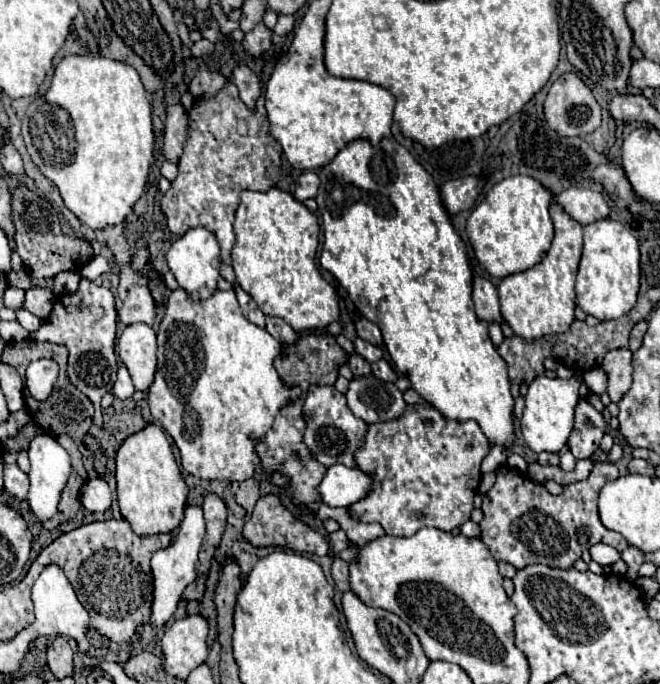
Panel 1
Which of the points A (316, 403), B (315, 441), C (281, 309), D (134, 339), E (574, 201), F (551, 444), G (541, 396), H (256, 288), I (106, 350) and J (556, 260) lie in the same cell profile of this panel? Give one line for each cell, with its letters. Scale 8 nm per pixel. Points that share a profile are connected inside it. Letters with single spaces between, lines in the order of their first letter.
A B
C H
D
E
F G
I
J

